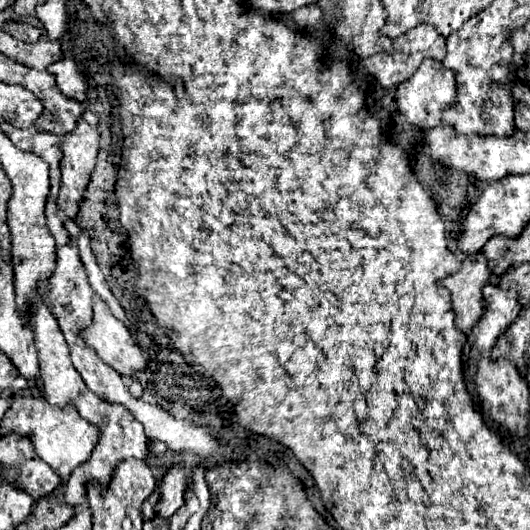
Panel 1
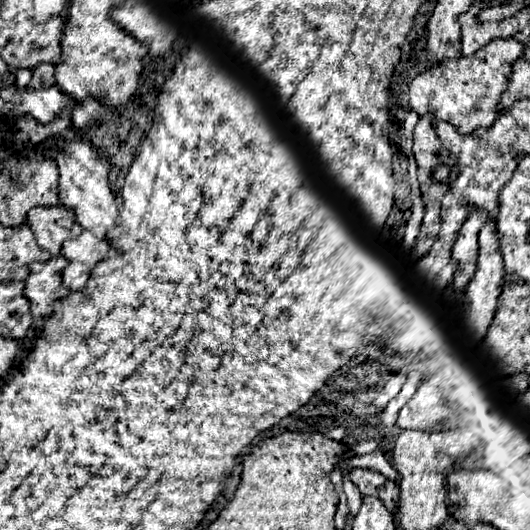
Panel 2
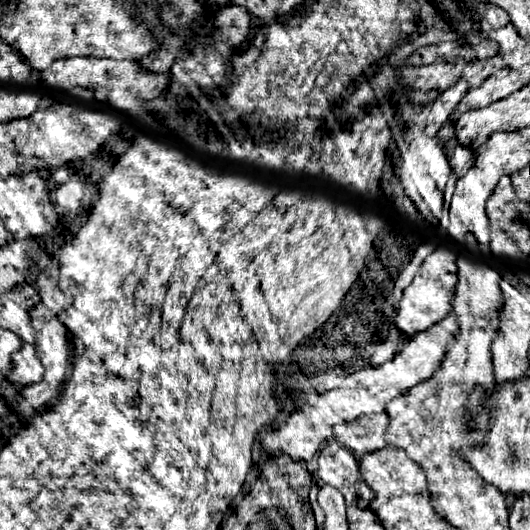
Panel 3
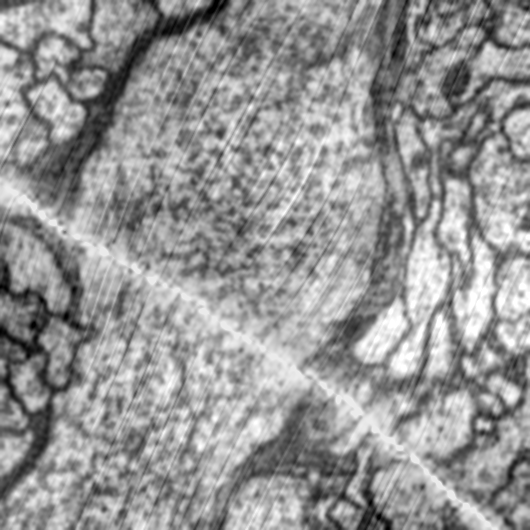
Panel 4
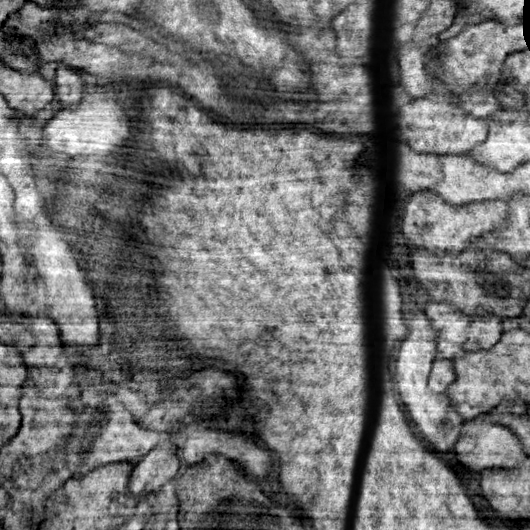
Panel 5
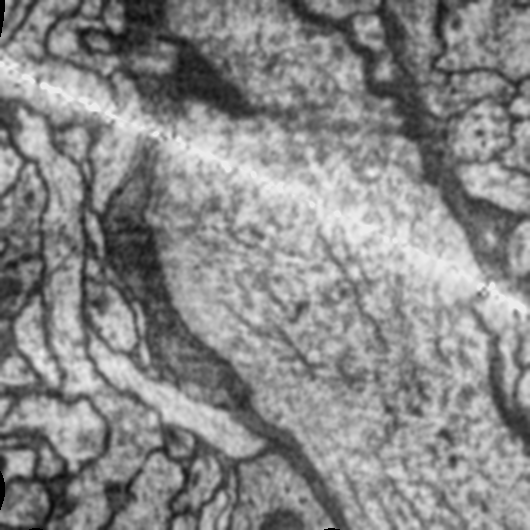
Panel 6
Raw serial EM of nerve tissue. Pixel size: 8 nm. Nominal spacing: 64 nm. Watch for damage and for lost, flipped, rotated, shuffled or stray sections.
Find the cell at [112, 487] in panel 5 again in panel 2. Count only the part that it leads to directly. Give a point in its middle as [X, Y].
[423, 462]

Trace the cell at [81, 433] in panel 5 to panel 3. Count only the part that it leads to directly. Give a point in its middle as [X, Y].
[366, 435]

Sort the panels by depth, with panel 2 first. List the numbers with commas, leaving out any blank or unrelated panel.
2, 4, 1, 6, 3, 5

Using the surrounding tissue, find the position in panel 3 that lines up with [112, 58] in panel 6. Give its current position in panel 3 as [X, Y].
[471, 65]

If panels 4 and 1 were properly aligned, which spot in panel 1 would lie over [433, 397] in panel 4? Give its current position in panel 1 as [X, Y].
[71, 406]

